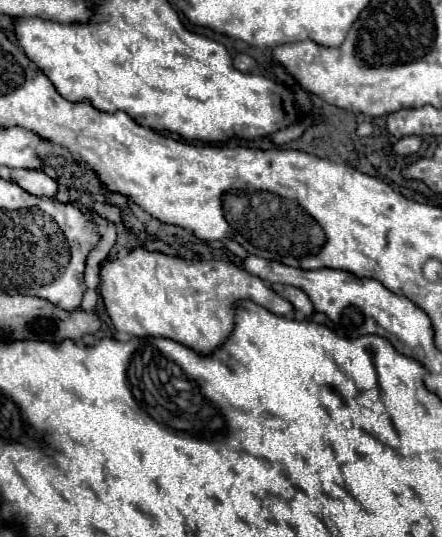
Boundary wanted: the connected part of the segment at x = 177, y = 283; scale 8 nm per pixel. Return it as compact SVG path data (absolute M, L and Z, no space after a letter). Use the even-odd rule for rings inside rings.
M143 243L133 245L123 259L105 259L99 267L99 293L103 297L105 309L115 325L115 329L125 331L133 337L169 337L179 341L201 355L211 353L219 347L233 329L233 303L237 299L251 299L253 303L269 309L277 315L287 315L293 311L291 303L269 289L259 277L247 273L245 269L233 265L231 261L203 259L203 257L175 257L161 251L147 251Z

